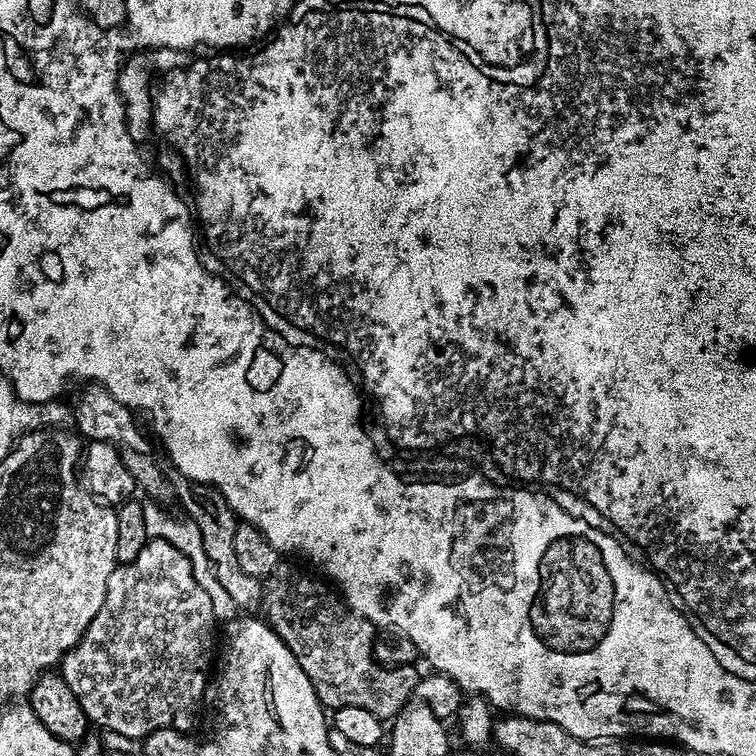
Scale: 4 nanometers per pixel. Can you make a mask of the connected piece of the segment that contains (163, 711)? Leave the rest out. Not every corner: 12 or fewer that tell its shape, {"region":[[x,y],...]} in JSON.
{"region":[[152,538],[58,665],[95,727],[193,731],[218,621]]}

